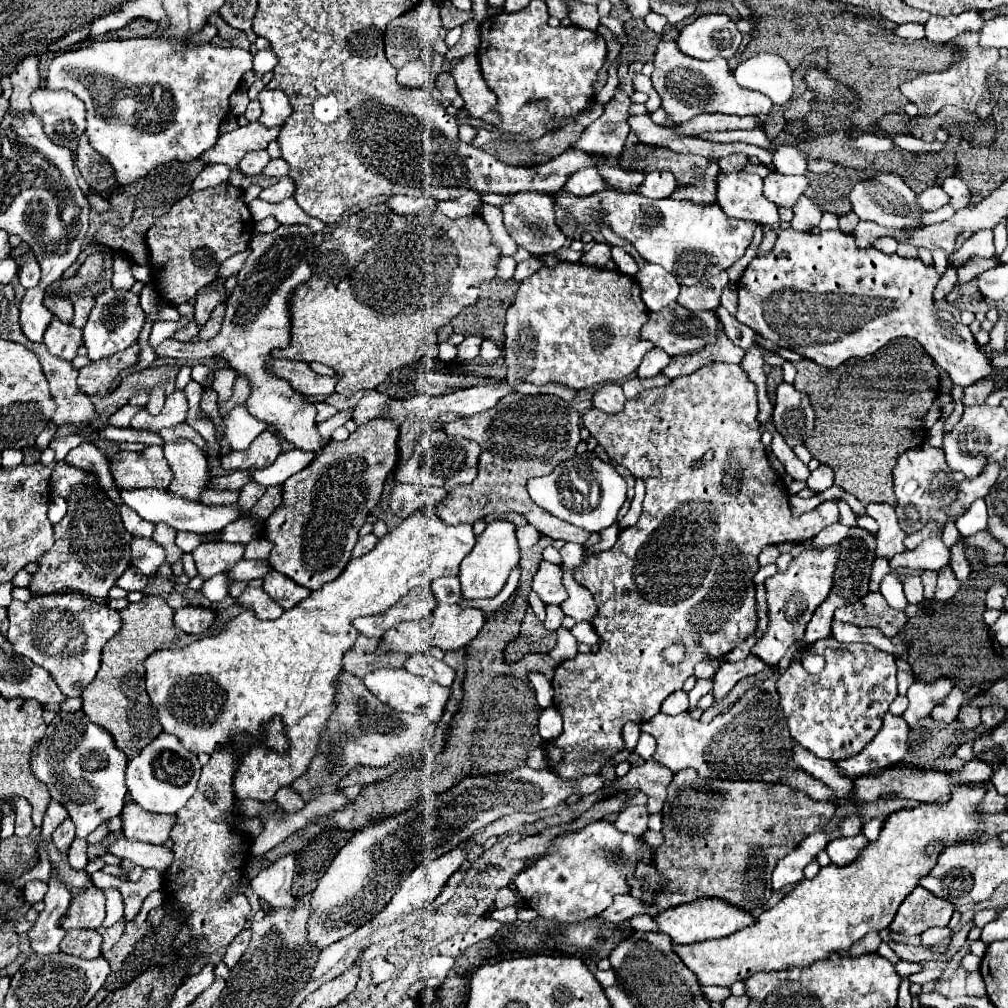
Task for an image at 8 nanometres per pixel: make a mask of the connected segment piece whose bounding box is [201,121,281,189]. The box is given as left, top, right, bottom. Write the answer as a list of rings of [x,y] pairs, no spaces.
[[[259,121],[247,123],[245,127],[237,127],[231,133],[225,133],[219,137],[219,141],[201,155],[201,159],[207,165],[213,163],[223,163],[231,169],[231,179],[229,183],[241,189],[247,189],[251,181],[245,175],[239,175],[237,165],[243,159],[243,155],[257,151],[257,149],[267,149],[269,141],[277,139],[281,127],[263,127]]]

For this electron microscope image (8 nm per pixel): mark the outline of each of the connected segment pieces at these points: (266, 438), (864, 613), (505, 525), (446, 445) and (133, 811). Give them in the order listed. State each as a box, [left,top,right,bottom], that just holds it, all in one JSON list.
[[221,431,281,471],[835,591,907,637],[459,521,519,599],[395,429,481,491],[123,801,175,845]]

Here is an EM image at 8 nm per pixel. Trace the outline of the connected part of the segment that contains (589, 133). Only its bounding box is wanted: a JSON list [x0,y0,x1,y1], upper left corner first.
[575,89,631,157]

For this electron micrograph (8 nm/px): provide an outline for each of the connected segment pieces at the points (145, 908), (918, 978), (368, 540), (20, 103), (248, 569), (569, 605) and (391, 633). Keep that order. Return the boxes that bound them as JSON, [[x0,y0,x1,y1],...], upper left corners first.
[[134,890,164,926],[909,968,943,985],[351,533,379,557],[9,55,41,115],[227,559,271,581],[561,567,597,623],[377,603,485,655]]

